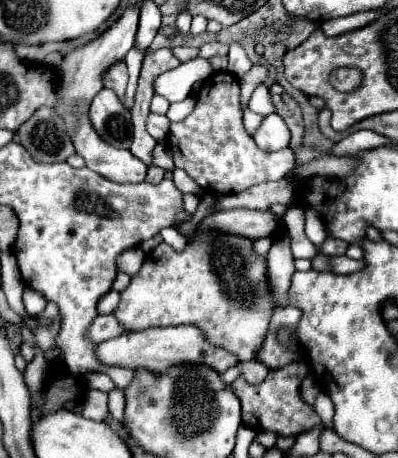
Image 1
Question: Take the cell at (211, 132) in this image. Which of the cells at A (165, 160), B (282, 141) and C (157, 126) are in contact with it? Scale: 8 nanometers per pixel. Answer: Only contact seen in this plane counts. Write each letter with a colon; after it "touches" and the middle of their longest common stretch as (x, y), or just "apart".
A: touches (170, 154)
B: touches (266, 150)
C: touches (168, 132)

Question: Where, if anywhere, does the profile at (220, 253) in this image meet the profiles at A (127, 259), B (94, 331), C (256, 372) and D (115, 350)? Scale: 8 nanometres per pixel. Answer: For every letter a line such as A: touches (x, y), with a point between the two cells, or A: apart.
A: touches (140, 268)
B: touches (118, 322)
C: touches (246, 360)
D: touches (189, 325)

